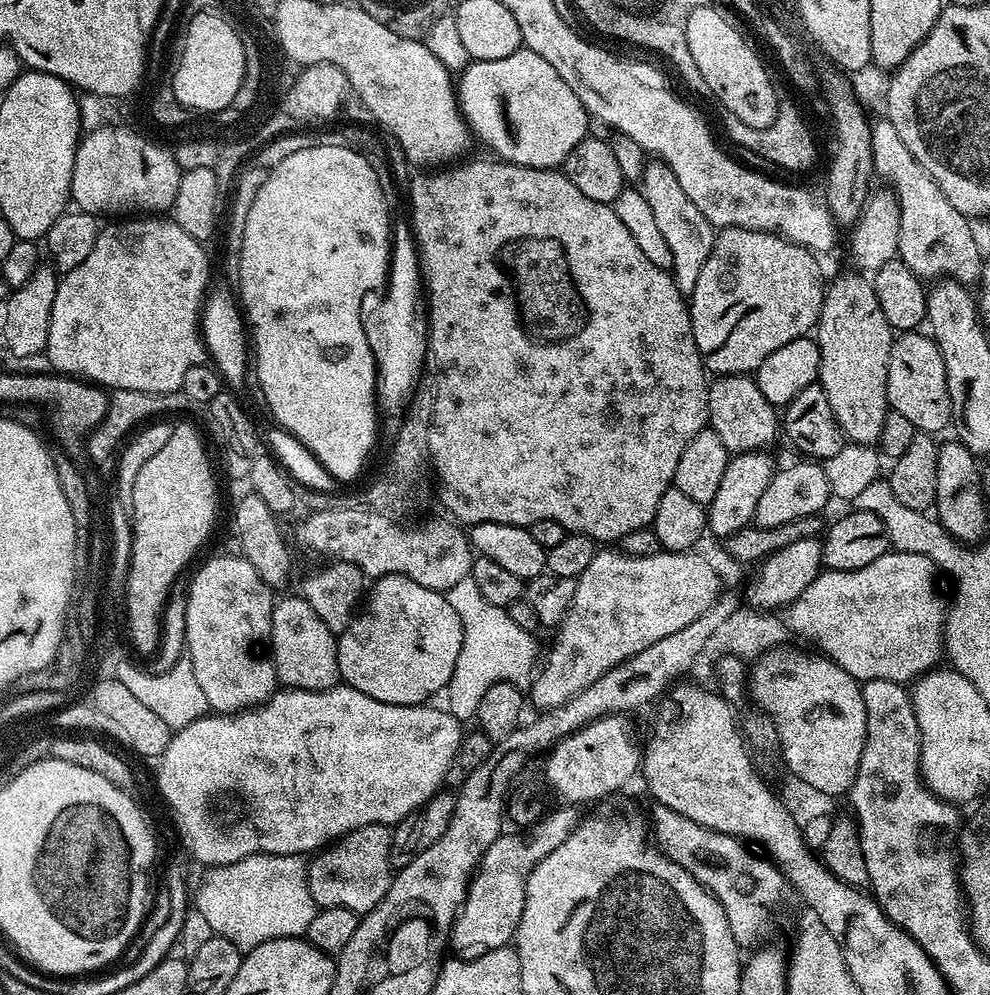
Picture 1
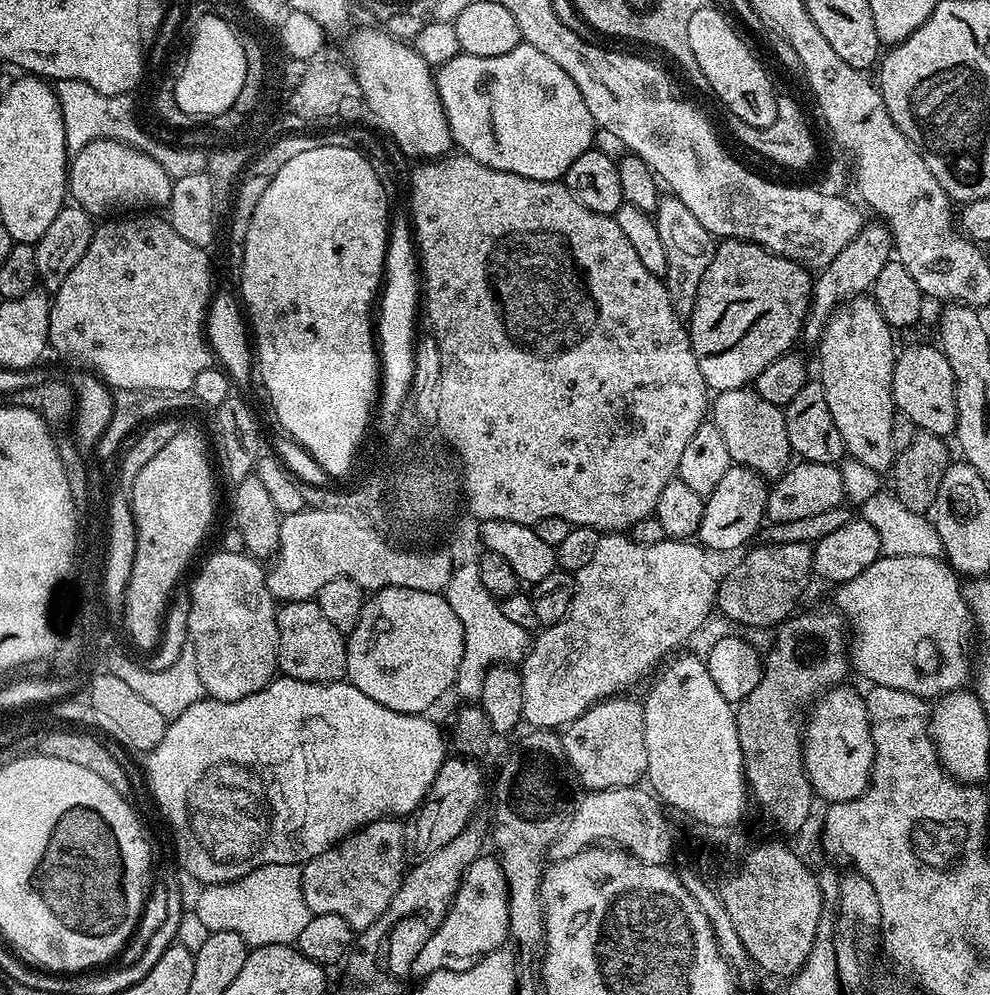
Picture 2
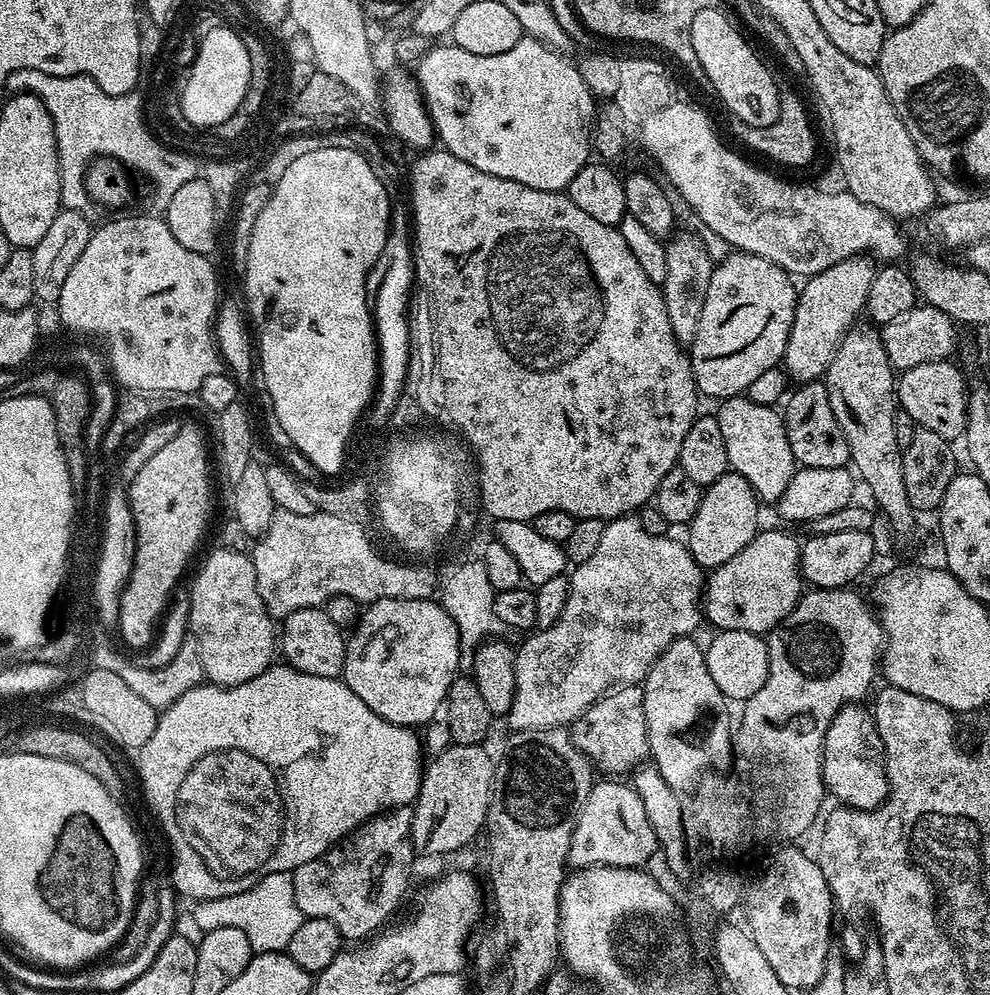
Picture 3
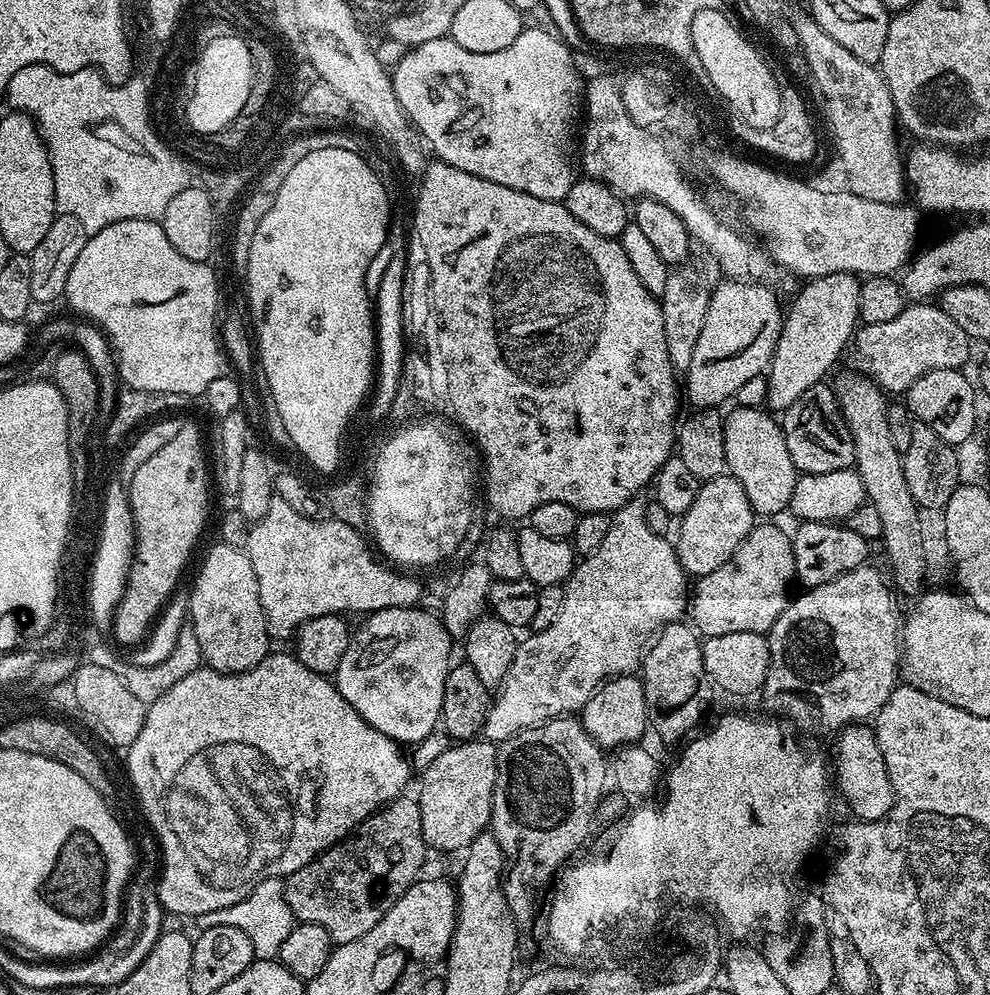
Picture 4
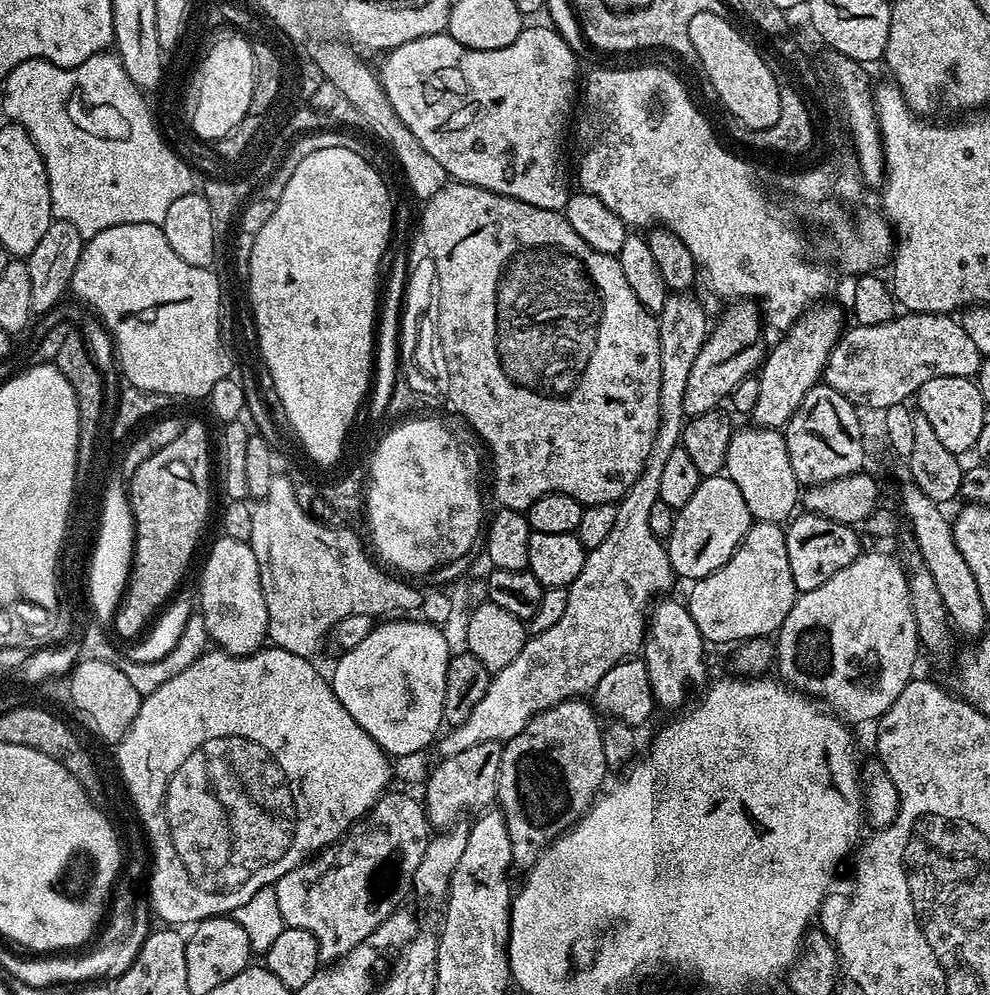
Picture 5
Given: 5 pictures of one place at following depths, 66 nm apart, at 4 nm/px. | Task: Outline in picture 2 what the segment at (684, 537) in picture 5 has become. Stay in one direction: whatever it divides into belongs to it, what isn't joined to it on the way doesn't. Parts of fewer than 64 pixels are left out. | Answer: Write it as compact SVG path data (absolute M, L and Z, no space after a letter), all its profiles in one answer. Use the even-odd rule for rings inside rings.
M733 464L704 501L702 522L698 533L699 543L709 553L732 552L740 547L743 549L749 543L747 540L752 535L755 537L765 523L768 511L768 490L769 485L759 472L744 468L740 464Z

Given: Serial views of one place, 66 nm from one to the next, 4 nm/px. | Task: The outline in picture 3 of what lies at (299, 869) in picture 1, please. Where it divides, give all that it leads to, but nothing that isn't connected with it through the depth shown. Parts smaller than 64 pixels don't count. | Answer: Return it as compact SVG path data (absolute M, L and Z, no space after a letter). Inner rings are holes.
M291 872L266 874L253 888L242 894L201 900L193 908L196 909L192 912L192 920L200 927L201 933L218 930L222 926L234 926L234 930L242 930L242 934L246 934L253 953L285 951L290 937L298 931L298 926L306 918L298 910L298 902L294 902Z

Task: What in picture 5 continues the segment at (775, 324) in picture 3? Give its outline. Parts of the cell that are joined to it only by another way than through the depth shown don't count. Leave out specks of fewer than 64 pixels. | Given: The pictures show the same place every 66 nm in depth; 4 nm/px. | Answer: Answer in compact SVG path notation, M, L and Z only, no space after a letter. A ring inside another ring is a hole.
M741 298L735 302L729 303L727 307L728 309L726 309L725 312L721 314L720 321L718 321L717 324L715 321L715 323L711 325L708 337L706 338L706 342L702 346L702 350L698 350L698 358L694 358L694 367L690 370L690 378L686 382L686 390L684 391L685 417L691 418L697 416L698 414L706 414L712 408L720 408L721 405L723 405L723 400L725 403L725 401L727 401L729 397L731 397L734 386L738 386L738 382L742 382L743 380L745 380L746 377L753 375L753 373L755 373L757 369L759 369L760 365L764 362L764 358L766 355L766 344L764 348L763 340L765 329L762 327L762 313L759 307L757 307L757 305L753 303L753 301L747 298Z

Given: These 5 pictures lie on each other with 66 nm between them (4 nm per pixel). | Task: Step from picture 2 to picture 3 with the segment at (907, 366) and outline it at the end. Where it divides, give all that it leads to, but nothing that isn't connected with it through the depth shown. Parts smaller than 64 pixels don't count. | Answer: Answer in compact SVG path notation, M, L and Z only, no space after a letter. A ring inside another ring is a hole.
M951 359L935 360L934 362L922 362L913 368L903 369L899 373L896 382L896 402L899 411L910 414L910 418L917 426L926 430L934 430L934 434L938 434L943 440L952 442L963 437L964 423L966 422L968 410L968 389L964 384L964 376L958 369L952 365Z

